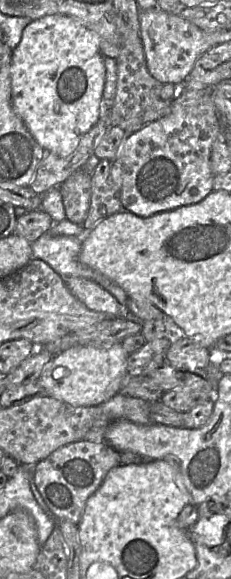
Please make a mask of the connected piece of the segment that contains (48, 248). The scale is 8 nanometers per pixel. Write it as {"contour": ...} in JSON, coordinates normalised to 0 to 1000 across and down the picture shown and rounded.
{"contour":[[[199,399],[134,420],[139,444],[195,451],[273,482],[303,477],[398,484],[550,530],[550,506],[524,494],[338,449],[355,409],[221,406]]]}

